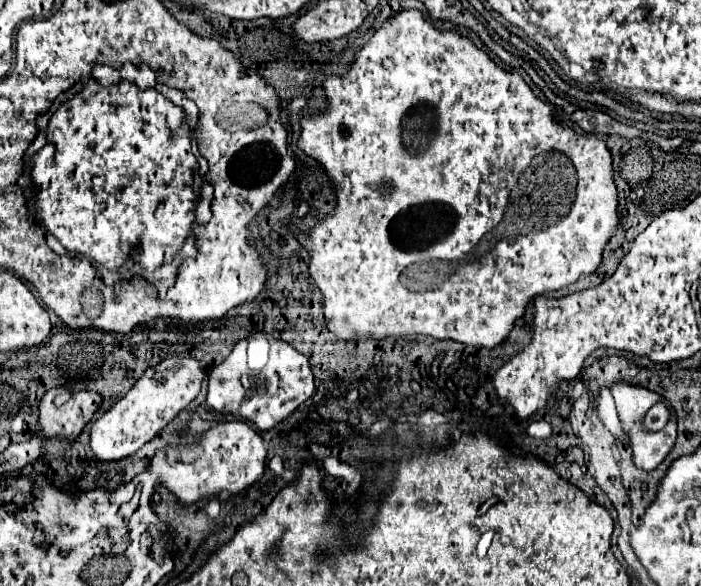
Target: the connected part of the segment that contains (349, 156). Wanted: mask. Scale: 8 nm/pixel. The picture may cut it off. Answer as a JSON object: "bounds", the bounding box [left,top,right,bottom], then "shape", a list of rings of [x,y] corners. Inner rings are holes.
{"bounds":[297,10,617,348],"shape":[[[403,10],[387,22],[385,28],[379,28],[357,52],[355,62],[345,76],[329,76],[323,86],[327,90],[329,106],[323,116],[301,120],[303,130],[299,148],[313,156],[335,182],[337,208],[331,216],[319,222],[311,234],[299,234],[297,238],[309,250],[311,284],[323,294],[321,304],[325,308],[327,326],[339,338],[351,340],[369,334],[375,338],[427,334],[439,340],[451,338],[471,346],[493,348],[507,338],[513,322],[525,314],[525,306],[531,298],[565,288],[581,276],[593,274],[601,264],[603,246],[617,228],[617,188],[611,174],[613,160],[605,142],[595,134],[577,134],[569,126],[563,126],[551,106],[539,100],[519,74],[503,72],[483,50],[475,48],[469,38],[437,30],[419,10]],[[437,262],[449,262],[453,266],[445,278],[441,278]]]}

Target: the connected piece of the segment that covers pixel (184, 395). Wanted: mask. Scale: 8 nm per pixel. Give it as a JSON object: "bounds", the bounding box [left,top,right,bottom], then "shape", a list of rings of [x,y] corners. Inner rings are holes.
{"bounds":[91,358,203,462],"shape":[[[167,358],[135,382],[135,386],[91,428],[91,452],[99,462],[115,462],[135,454],[145,442],[157,436],[181,410],[185,410],[201,390],[203,370],[195,358]]]}

